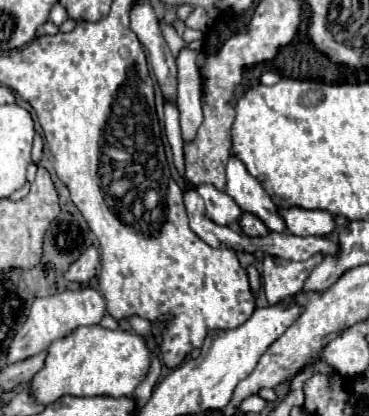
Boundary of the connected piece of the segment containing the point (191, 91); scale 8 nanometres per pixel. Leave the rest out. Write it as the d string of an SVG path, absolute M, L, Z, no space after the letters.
M182 49L178 59L178 111L180 111L180 127L182 137L186 141L194 139L200 123L202 123L202 107L200 107L200 75L196 69L196 51Z

